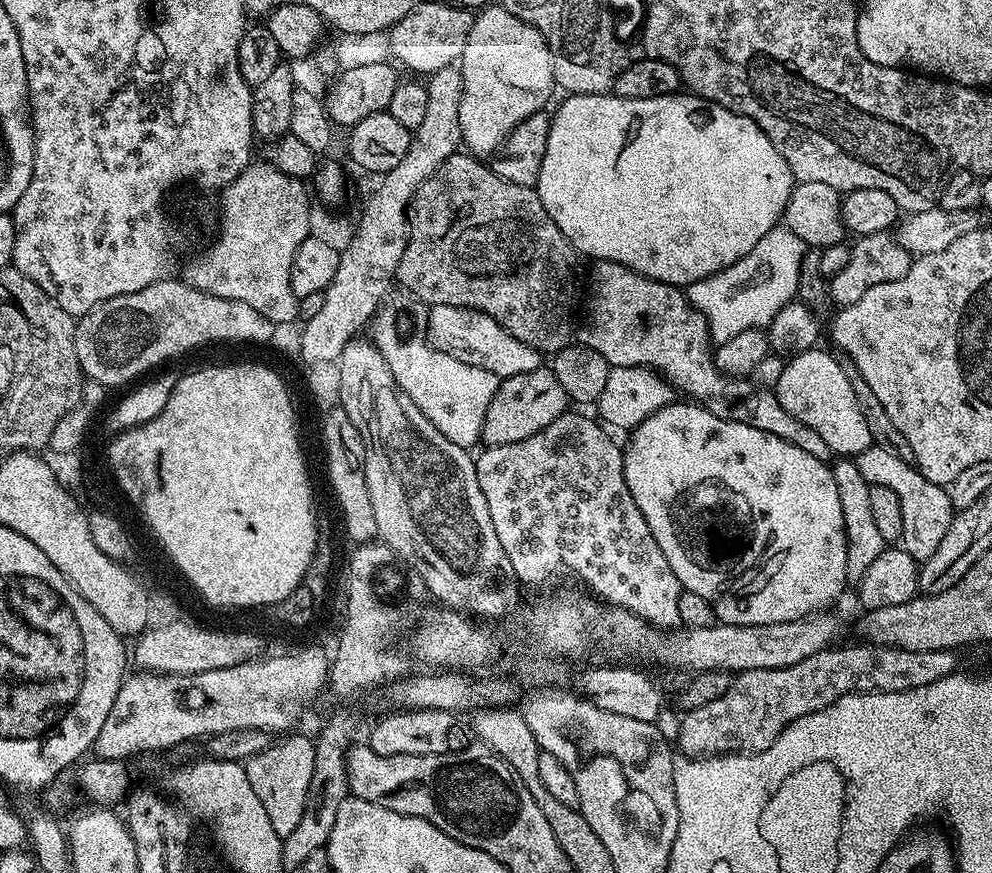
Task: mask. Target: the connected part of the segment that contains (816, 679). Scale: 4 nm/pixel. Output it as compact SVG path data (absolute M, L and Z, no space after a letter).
M855 642L849 648L829 646L818 654L810 654L810 658L802 658L802 662L794 662L794 666L782 666L774 670L746 670L737 672L732 677L730 688L714 702L706 702L706 706L698 706L698 710L684 712L684 721L680 724L680 733L676 736L675 747L681 748L688 758L706 756L723 756L725 754L747 754L766 750L798 718L806 718L806 714L814 714L826 706L830 706L838 698L851 696L854 692L905 692L918 686L926 686L930 682L938 682L957 671L957 653L949 650L902 650L887 648L881 644Z

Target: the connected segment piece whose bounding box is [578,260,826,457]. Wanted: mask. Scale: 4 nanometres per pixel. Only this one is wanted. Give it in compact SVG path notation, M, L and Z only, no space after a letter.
M597 260L591 265L592 277L588 280L588 305L584 308L584 321L579 321L578 328L584 331L583 343L592 345L594 350L606 358L612 368L650 368L664 377L677 393L684 392L689 401L705 408L710 414L726 418L730 422L752 424L754 430L766 430L774 434L774 438L782 438L802 450L806 454L818 457L825 455L826 449L821 436L814 434L810 426L802 426L798 418L786 414L782 410L782 402L776 400L775 391L760 388L751 379L739 376L728 376L714 367L714 344L710 339L706 318L692 305L687 295L677 285L658 282L654 278L646 278L618 262Z

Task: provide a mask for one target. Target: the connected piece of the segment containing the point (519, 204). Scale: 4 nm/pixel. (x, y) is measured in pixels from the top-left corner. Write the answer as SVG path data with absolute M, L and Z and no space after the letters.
M457 150L450 158L442 161L438 170L434 170L434 174L430 174L430 178L426 178L426 182L422 182L422 186L418 186L418 190L412 198L408 210L408 245L404 248L402 258L396 267L395 279L406 291L413 292L424 303L424 306L441 304L455 308L473 308L494 318L494 322L498 322L510 334L514 334L514 338L518 338L518 342L526 342L526 346L536 348L542 354L554 354L566 347L567 344L573 343L574 340L574 336L572 336L572 328L574 332L572 291L576 288L576 259L578 259L576 249L562 234L562 230L558 230L558 226L554 222L554 218L550 218L546 206L542 206L542 198L537 194L535 188L518 186L518 182L506 182L506 178L498 178L498 174L494 174L494 170L483 159Z

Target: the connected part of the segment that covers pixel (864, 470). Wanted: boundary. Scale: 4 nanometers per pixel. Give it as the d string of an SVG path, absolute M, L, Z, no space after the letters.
M877 444L862 450L862 454L858 454L854 459L862 478L878 486L890 486L890 490L898 494L898 503L902 505L902 534L899 543L904 552L910 554L910 558L923 562L928 553L936 549L936 544L942 542L942 534L945 528L950 526L954 515L952 503L945 489L927 480L918 471L915 463L905 462L903 457L896 456Z

